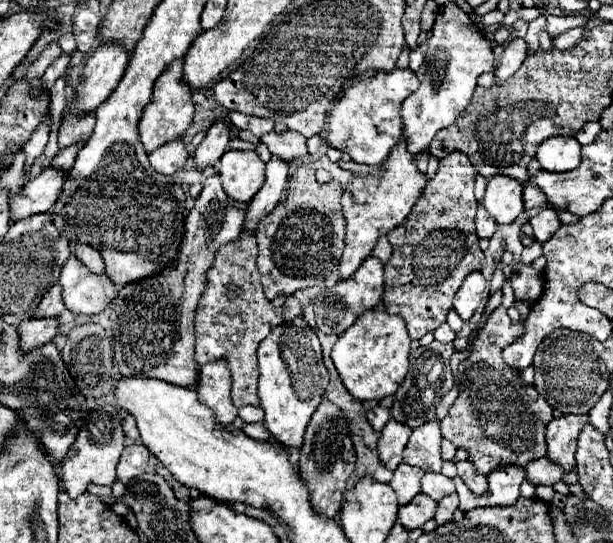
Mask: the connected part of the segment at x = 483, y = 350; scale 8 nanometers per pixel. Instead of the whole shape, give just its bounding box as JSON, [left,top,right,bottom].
[440,306,552,474]

